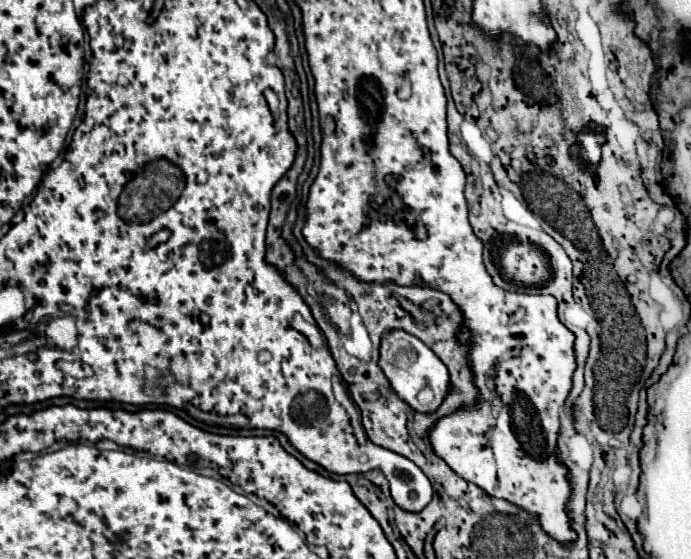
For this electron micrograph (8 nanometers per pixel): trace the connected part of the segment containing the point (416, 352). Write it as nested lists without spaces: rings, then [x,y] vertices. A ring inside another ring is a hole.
[[[392,329],[388,331],[384,337],[382,337],[382,343],[380,343],[380,367],[384,371],[384,375],[388,377],[392,389],[398,393],[400,399],[404,399],[412,409],[420,411],[420,413],[430,413],[430,411],[436,411],[436,407],[444,401],[446,393],[448,393],[448,371],[446,371],[446,365],[414,335],[406,333],[406,331],[400,331],[400,329]],[[422,389],[432,389],[434,393],[434,399],[432,403],[428,405],[422,405],[418,401],[418,393]]]

